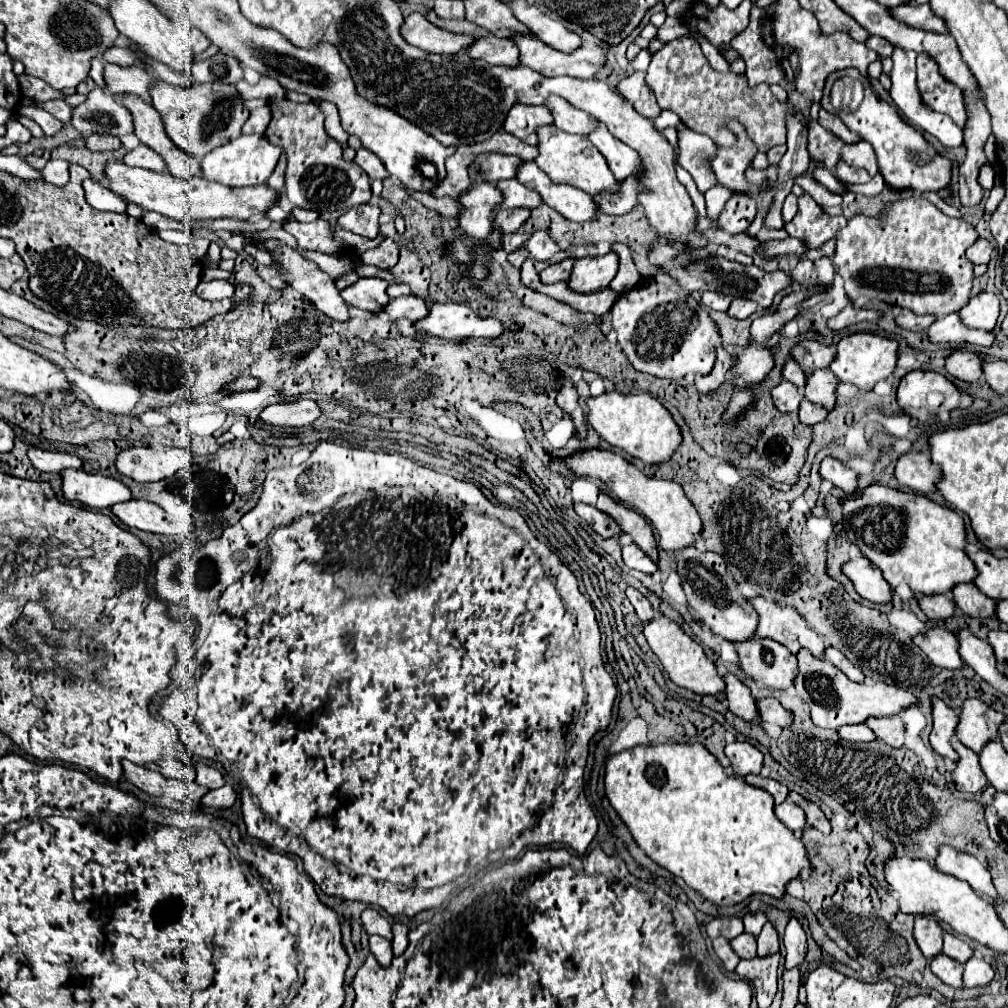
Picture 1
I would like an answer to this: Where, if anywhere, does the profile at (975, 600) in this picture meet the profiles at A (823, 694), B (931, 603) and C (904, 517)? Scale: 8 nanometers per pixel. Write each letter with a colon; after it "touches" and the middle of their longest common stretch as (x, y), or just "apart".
A: apart
B: touches (953, 600)
C: touches (959, 583)

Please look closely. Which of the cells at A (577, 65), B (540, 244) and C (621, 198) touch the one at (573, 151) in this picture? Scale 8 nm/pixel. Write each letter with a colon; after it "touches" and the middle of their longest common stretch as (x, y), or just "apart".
A: apart
B: apart
C: touches (610, 191)

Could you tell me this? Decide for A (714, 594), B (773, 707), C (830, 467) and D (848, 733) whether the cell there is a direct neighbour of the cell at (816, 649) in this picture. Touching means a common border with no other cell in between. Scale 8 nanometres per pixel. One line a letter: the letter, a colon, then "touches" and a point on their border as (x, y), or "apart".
A: touches (756, 613)
B: apart
C: apart
D: apart

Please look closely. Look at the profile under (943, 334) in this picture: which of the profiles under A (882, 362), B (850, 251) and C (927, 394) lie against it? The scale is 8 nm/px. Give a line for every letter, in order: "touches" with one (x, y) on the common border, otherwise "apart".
A: apart
B: touches (947, 314)
C: apart

